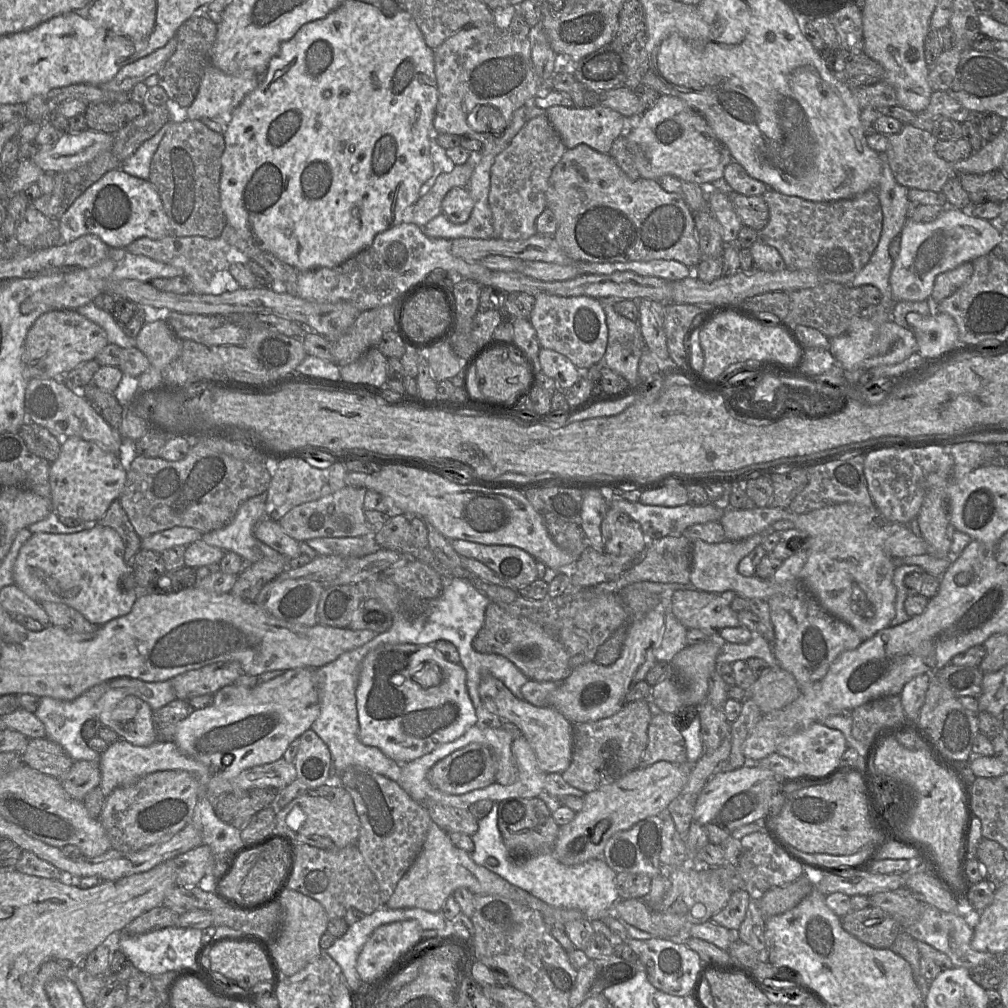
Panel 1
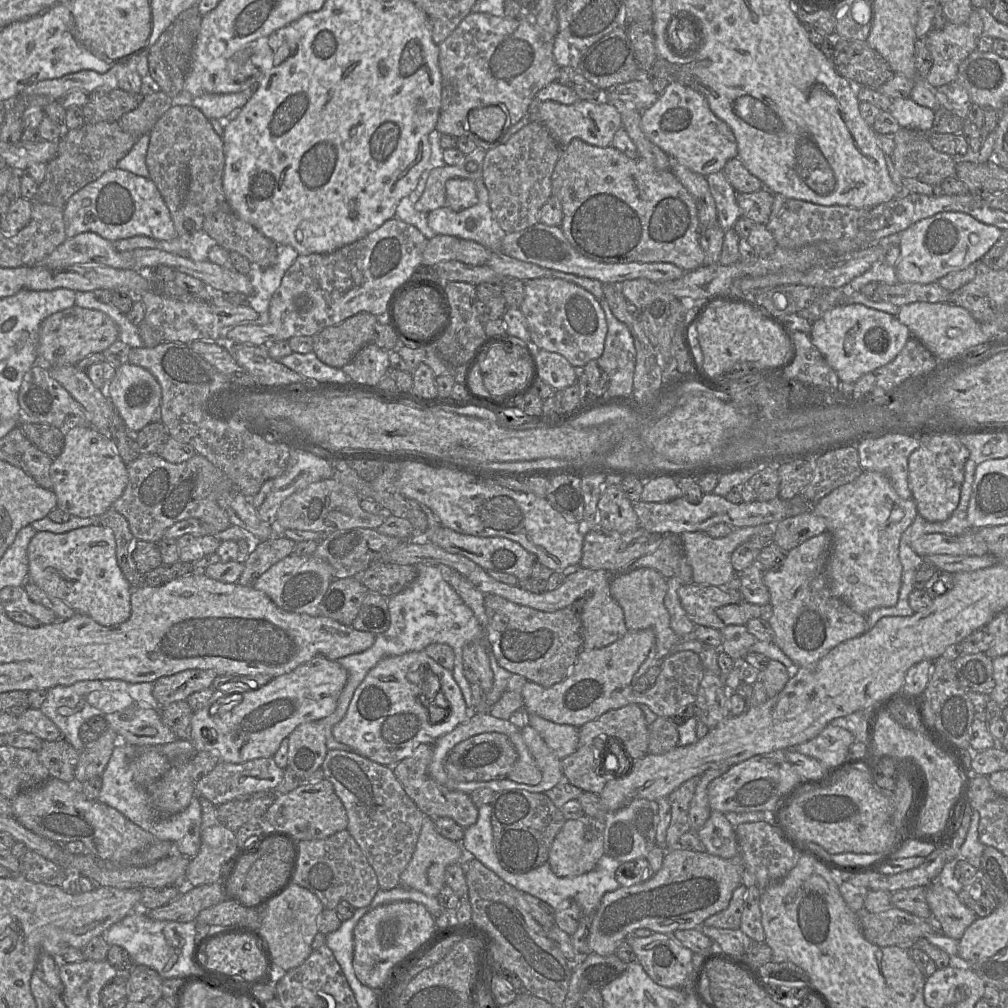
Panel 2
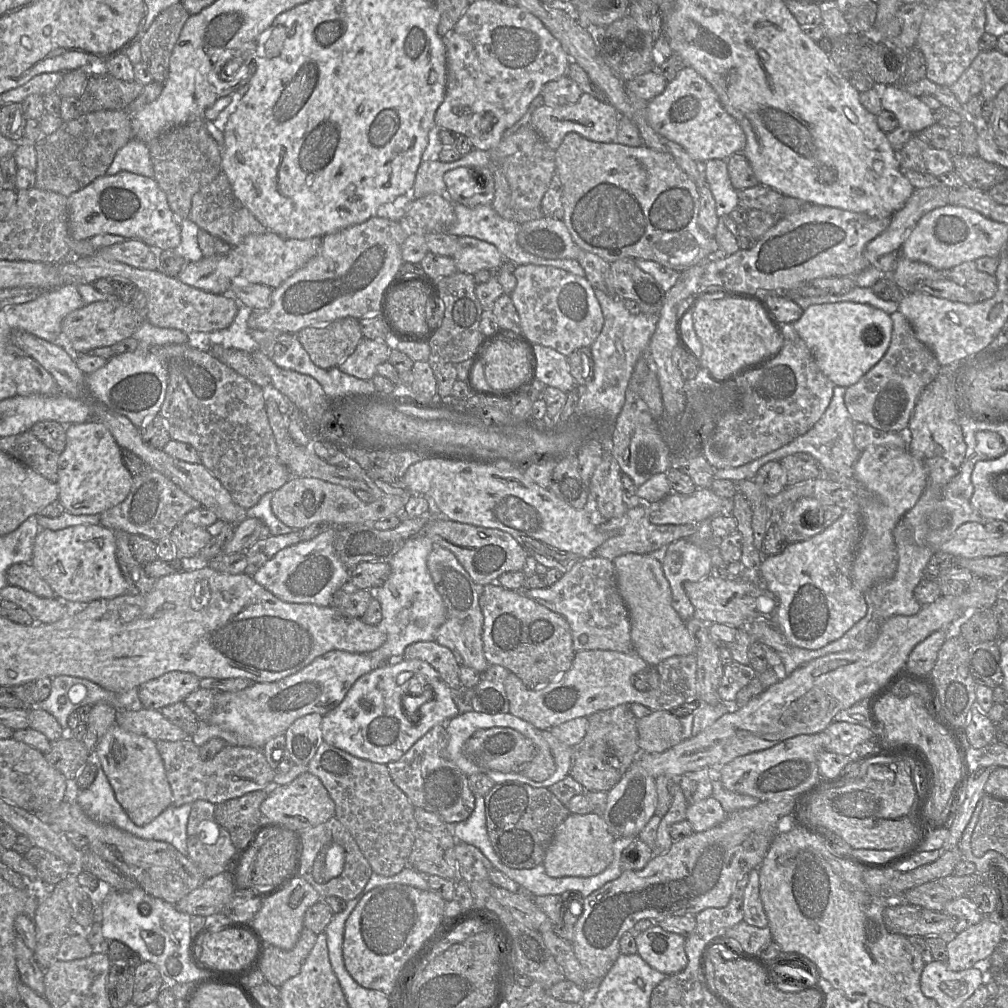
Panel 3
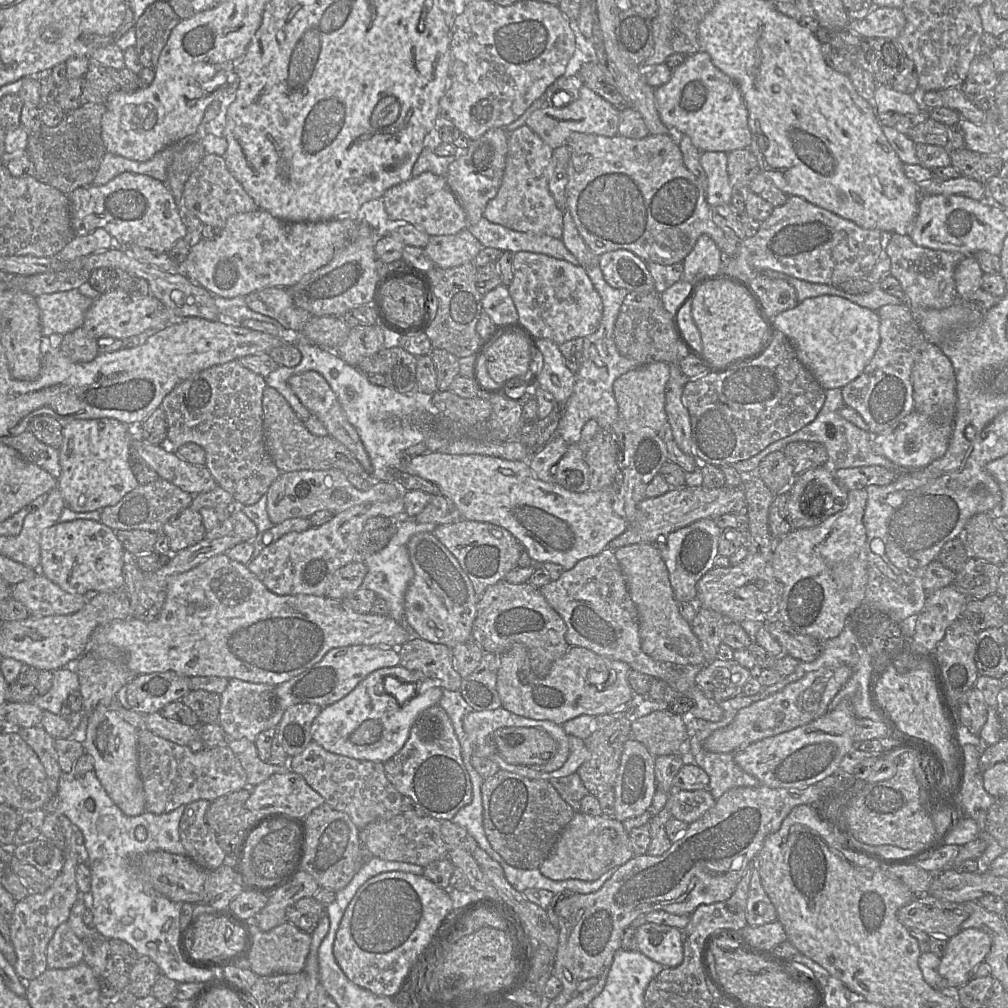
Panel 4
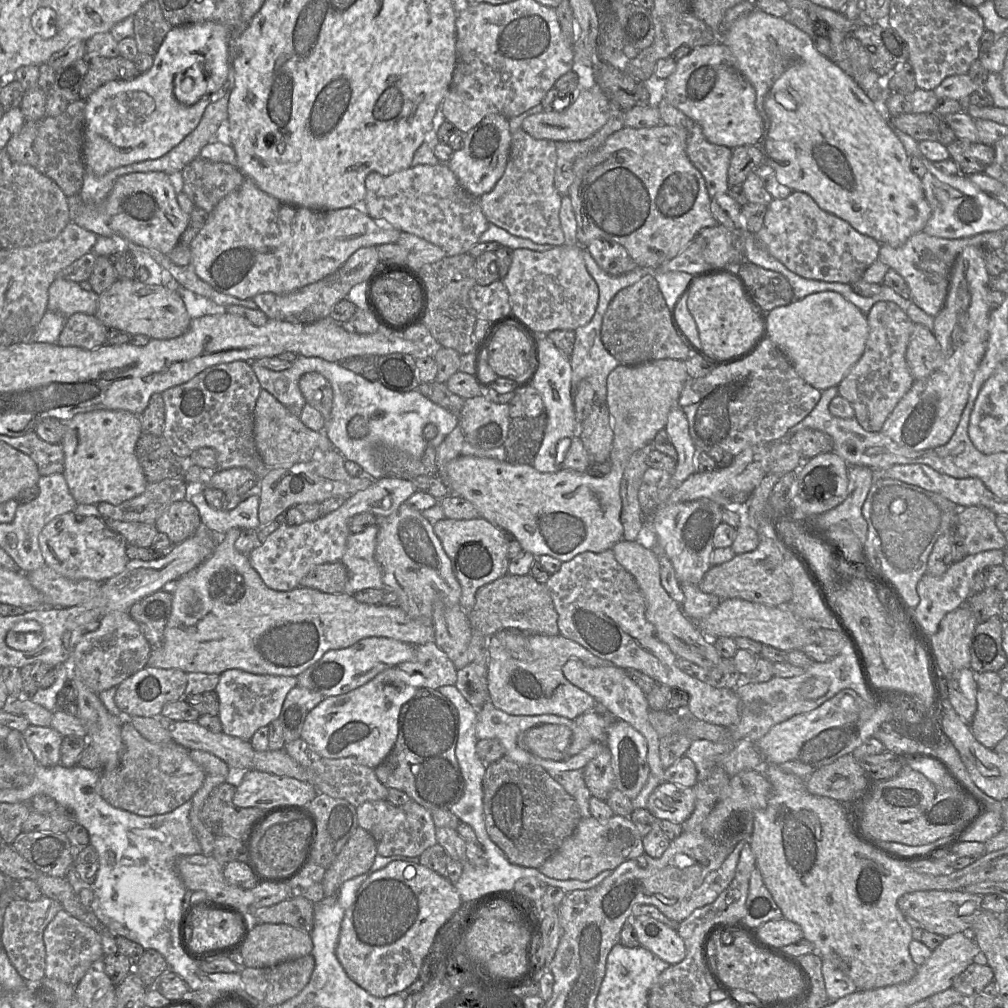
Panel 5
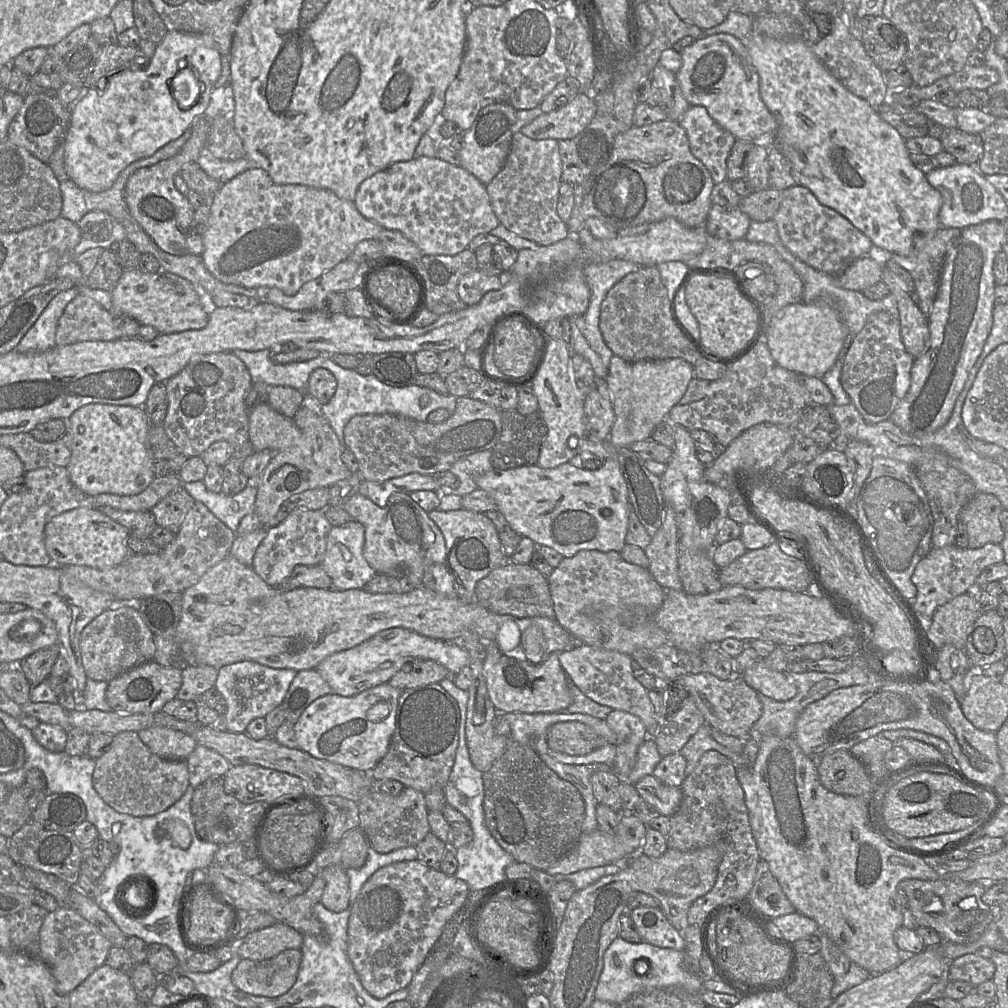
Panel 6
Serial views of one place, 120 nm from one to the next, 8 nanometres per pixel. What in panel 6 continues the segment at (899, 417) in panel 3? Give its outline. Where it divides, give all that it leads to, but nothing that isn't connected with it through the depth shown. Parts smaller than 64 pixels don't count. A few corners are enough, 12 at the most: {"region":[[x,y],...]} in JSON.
{"region":[[871,314],[843,358],[843,389],[867,423],[890,418],[914,358],[899,317]]}

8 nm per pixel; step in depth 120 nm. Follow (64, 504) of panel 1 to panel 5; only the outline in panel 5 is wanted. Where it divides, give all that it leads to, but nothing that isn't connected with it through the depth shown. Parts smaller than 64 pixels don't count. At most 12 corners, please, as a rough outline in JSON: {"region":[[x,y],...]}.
{"region":[[139,415],[65,422],[63,475],[78,504],[118,505],[148,482]]}

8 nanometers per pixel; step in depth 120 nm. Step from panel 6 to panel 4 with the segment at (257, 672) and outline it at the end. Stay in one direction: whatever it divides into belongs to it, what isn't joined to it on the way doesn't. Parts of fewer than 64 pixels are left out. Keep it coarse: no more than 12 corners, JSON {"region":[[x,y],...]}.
{"region":[[230,678],[220,694],[227,738],[256,741],[284,711],[276,687]]}

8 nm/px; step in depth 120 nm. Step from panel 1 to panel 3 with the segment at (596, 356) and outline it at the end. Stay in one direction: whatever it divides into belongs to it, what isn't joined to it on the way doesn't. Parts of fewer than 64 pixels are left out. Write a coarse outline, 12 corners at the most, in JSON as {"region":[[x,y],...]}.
{"region":[[516,265],[521,332],[568,356],[604,325],[587,278]]}

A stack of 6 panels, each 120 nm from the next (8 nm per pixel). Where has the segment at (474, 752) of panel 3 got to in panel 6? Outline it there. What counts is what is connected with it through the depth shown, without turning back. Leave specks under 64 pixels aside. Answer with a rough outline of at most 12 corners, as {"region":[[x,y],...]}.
{"region":[[557,722],[551,750],[585,755],[607,742],[588,725]]}

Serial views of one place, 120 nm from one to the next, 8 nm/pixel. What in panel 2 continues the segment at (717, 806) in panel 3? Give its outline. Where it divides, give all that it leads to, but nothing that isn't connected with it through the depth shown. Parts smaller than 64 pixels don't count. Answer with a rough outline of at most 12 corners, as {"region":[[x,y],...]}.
{"region":[[712,811],[697,834],[707,853],[738,855],[735,827]]}

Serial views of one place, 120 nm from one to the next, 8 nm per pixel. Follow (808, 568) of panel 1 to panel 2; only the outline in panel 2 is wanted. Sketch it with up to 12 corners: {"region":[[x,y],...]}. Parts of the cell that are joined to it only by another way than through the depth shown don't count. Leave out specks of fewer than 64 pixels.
{"region":[[863,471],[810,510],[832,536],[832,594],[895,606],[900,540],[918,515]]}

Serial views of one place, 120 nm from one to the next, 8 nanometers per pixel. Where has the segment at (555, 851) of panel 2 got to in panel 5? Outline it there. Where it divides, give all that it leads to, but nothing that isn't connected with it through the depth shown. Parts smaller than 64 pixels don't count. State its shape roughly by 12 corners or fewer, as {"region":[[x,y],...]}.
{"region":[[630,817],[581,819],[538,869],[588,881],[644,853]]}

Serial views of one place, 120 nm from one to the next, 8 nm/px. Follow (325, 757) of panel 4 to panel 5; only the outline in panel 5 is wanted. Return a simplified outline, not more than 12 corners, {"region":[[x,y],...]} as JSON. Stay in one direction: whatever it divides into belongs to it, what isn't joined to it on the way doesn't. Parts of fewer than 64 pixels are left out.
{"region":[[301,738],[284,750],[319,793],[356,808],[387,800],[374,769],[322,757]]}

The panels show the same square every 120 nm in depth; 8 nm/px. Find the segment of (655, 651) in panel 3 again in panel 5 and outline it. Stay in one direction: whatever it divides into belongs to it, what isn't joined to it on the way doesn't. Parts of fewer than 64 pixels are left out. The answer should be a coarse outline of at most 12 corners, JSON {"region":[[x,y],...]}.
{"region":[[621,539],[616,561],[636,580],[646,619],[676,657],[721,656],[661,585],[652,549]]}

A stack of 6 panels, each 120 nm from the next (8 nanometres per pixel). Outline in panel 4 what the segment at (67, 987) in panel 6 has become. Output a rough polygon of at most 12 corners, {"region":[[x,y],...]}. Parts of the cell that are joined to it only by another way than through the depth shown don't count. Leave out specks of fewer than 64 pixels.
{"region":[[62,923],[47,946],[48,969],[83,962],[81,939]]}

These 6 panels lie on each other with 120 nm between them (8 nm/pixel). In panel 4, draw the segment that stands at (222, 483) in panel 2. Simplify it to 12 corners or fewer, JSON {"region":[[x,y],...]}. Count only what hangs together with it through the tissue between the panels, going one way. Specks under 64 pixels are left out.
{"region":[[159,477],[138,485],[100,522],[159,533],[194,495]]}

